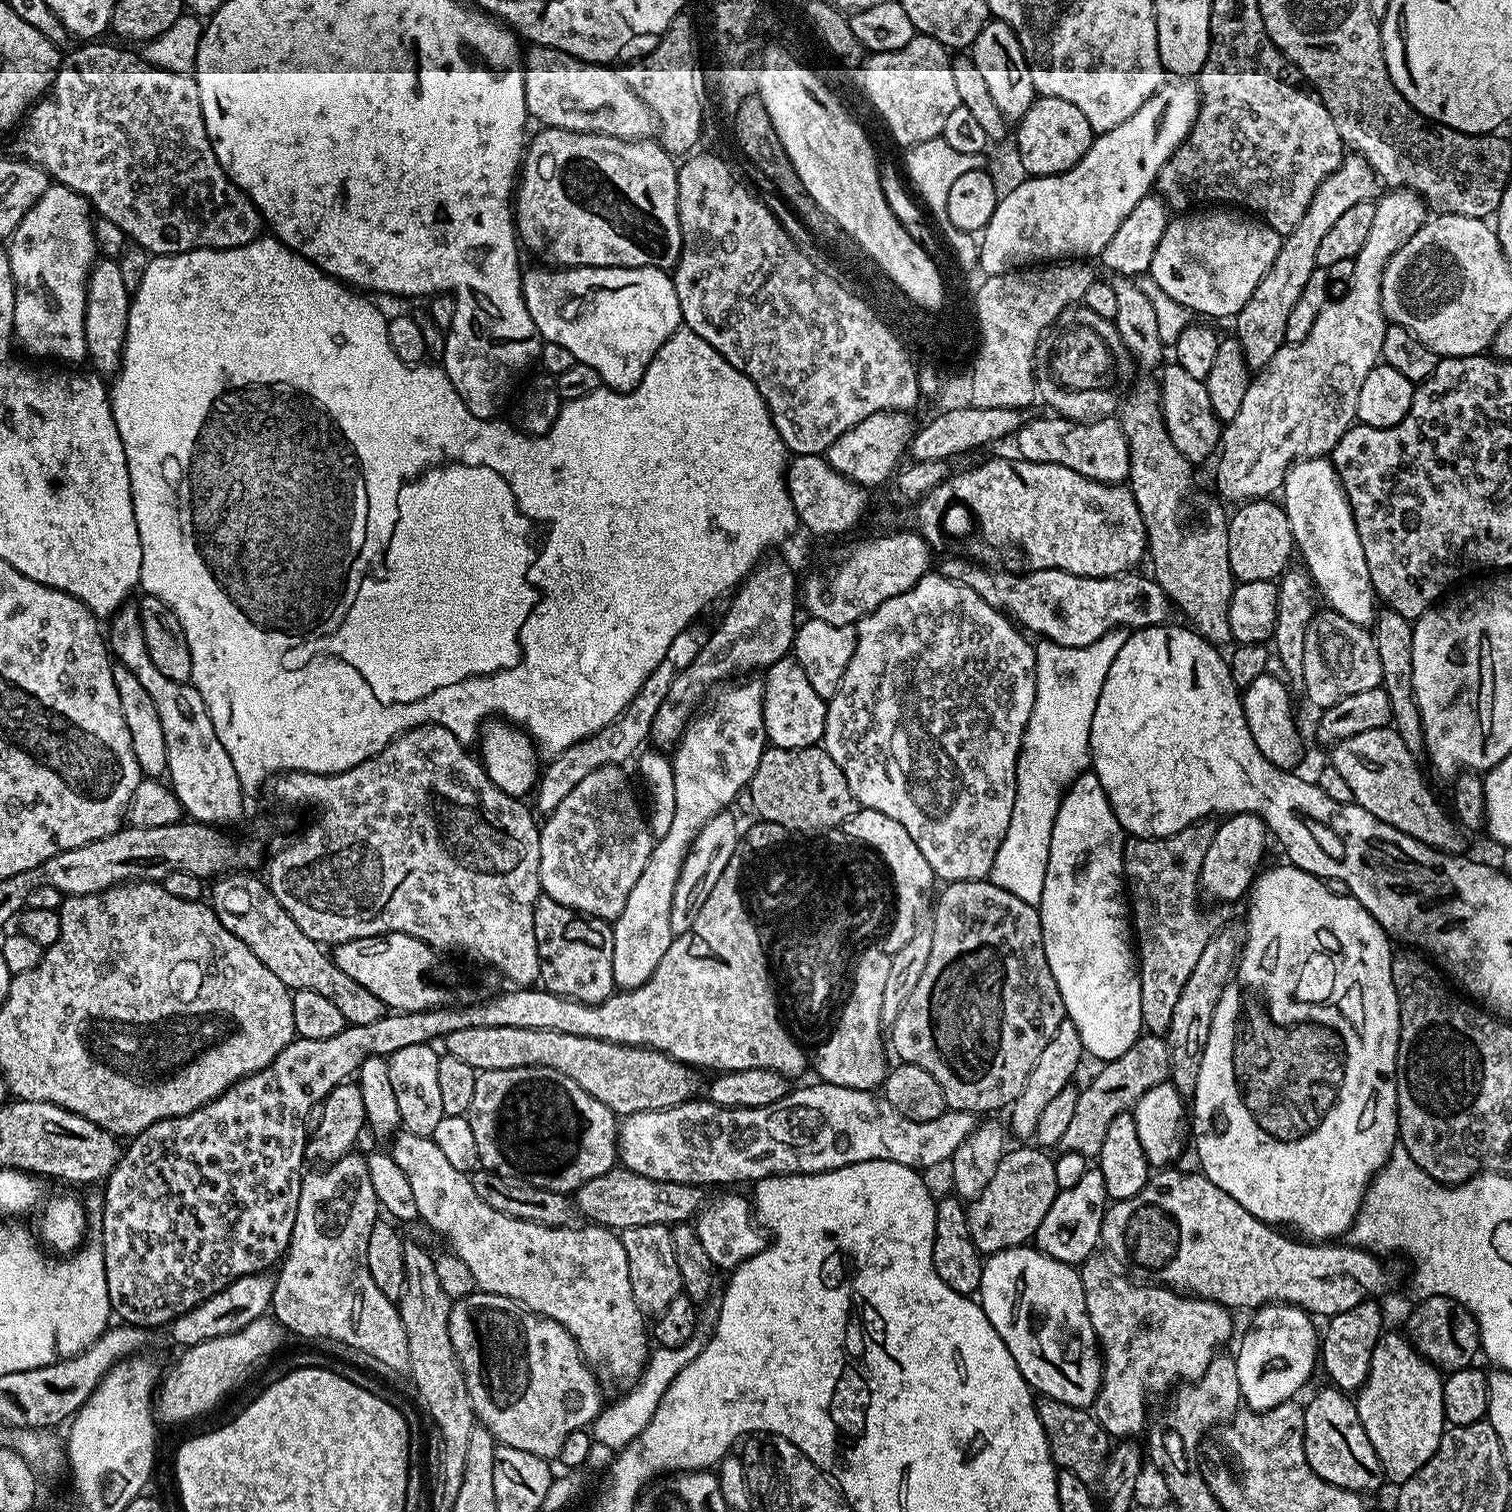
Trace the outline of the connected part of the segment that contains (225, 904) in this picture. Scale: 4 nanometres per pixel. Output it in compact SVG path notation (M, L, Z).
M236 870L223 878L217 879L216 884L211 885L210 906L216 912L217 918L254 954L258 954L258 962L267 966L273 974L278 974L280 981L289 990L301 992L302 990L314 990L314 994L322 994L336 1009L338 1009L345 1025L370 1026L370 1022L378 1022L386 1014L384 1004L375 994L370 994L366 986L354 982L345 972L338 970L338 966L332 961L331 955L316 940L306 938L302 930L298 930L298 922L286 914L282 902L274 898L274 894L268 889L267 883L256 876L247 876L244 870Z

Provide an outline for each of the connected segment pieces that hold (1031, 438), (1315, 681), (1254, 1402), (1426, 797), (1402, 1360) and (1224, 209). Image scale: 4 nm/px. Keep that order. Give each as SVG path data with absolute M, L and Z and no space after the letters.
M1047 414L1041 420L1029 419L1017 430L1014 443L1019 459L1038 462L1039 464L1057 464L1070 470L1078 470L1078 474L1089 476L1091 480L1103 480L1105 484L1124 484L1130 470L1130 450L1126 442L1126 434L1122 434L1119 419L1105 418L1102 420L1065 420L1063 416Z
M1324 610L1324 613L1313 615L1306 630L1306 646L1302 650L1302 685L1308 700L1317 710L1323 710L1342 702L1342 698L1350 698L1350 694L1362 694L1362 690L1374 690L1382 682L1382 661L1378 658L1378 650L1374 646L1371 631L1365 625L1355 624L1338 613Z
M1265 1304L1262 1308L1255 1309L1254 1315L1256 1316L1252 1320L1252 1329L1245 1334L1240 1340L1240 1349L1234 1352L1234 1357L1237 1364L1238 1372L1238 1383L1241 1387L1241 1394L1243 1396L1243 1403L1247 1405L1251 1411L1254 1412L1265 1412L1266 1410L1273 1408L1274 1406L1281 1404L1286 1400L1293 1399L1297 1394L1296 1391L1303 1386L1306 1378L1309 1376L1314 1362L1316 1363L1318 1358L1318 1328L1316 1328L1312 1323L1314 1323L1313 1317L1309 1313L1305 1312L1303 1308L1298 1308L1294 1304Z
M1391 727L1366 730L1362 734L1354 734L1345 740L1337 740L1331 746L1333 748L1330 766L1334 770L1338 770L1338 774L1342 774L1342 778L1346 778L1346 783L1350 785L1350 791L1354 793L1355 803L1370 810L1370 814L1374 814L1374 818L1410 834L1415 840L1429 844L1431 848L1437 848L1439 852L1463 853L1464 838L1462 835L1464 834L1446 808L1446 813L1444 813L1443 806L1436 801L1435 794L1428 789L1423 774L1416 769L1417 757L1406 746L1406 742L1402 742L1402 738L1395 730Z
M1385 1331L1374 1346L1370 1370L1364 1385L1358 1390L1354 1403L1358 1418L1382 1462L1382 1470L1393 1485L1410 1479L1438 1450L1446 1431L1441 1369L1431 1364L1413 1348L1407 1335Z
M1208 206L1203 210L1188 210L1177 216L1180 216L1177 220L1176 217L1169 219L1168 229L1162 234L1162 242L1158 242L1158 250L1154 250L1154 262L1150 269L1154 282L1158 282L1165 294L1174 298L1174 302L1186 306L1193 314L1200 315L1201 312L1204 316L1235 317L1242 306L1246 306L1250 294L1254 294L1260 279L1270 270L1274 258L1278 258L1281 233L1255 215L1228 206Z

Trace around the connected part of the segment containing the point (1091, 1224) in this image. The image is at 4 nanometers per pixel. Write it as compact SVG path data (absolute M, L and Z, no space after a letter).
M1092 1166L1086 1174L1082 1174L1078 1186L1059 1189L1050 1206L1046 1210L1046 1218L1042 1218L1034 1237L1035 1247L1050 1258L1063 1264L1079 1266L1097 1251L1101 1243L1100 1231L1104 1221L1104 1209L1110 1201L1106 1194L1106 1182L1102 1182L1099 1167Z

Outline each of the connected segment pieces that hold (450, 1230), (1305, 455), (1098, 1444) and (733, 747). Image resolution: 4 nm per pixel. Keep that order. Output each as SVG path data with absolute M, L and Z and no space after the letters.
M400 1130L395 1133L392 1142L390 1155L398 1166L402 1166L402 1174L406 1174L410 1181L420 1220L448 1239L447 1247L466 1262L479 1291L510 1298L515 1304L561 1324L576 1340L585 1361L605 1381L608 1379L612 1384L631 1386L639 1380L650 1355L650 1332L644 1313L634 1302L634 1290L630 1290L630 1262L626 1262L626 1246L622 1246L619 1235L613 1229L591 1222L581 1223L581 1228L555 1228L507 1216L494 1210L494 1206L486 1206L486 1202L474 1194L471 1179L450 1166L450 1161L431 1138Z
M1406 188L1385 191L1375 201L1375 205L1374 223L1370 225L1366 242L1362 242L1362 250L1358 250L1354 260L1354 274L1342 292L1344 297L1341 300L1329 299L1322 314L1318 314L1314 326L1310 326L1310 334L1306 334L1306 338L1297 344L1285 343L1284 347L1276 351L1270 363L1249 379L1248 389L1242 397L1242 407L1232 420L1223 425L1214 466L1215 491L1221 499L1244 502L1271 497L1274 494L1272 492L1277 493L1283 487L1284 476L1296 461L1327 457L1342 434L1346 434L1356 420L1362 382L1366 382L1366 374L1370 374L1370 370L1382 360L1380 351L1386 321L1380 301L1380 287L1384 263L1411 236L1416 236L1430 218L1428 205L1420 199L1419 194L1409 192Z
M1040 1396L1036 1402L1036 1413L1042 1422L1046 1442L1050 1446L1052 1461L1057 1469L1065 1468L1070 1474L1078 1474L1082 1482L1095 1485L1104 1475L1104 1463L1108 1461L1110 1437L1089 1409L1070 1406L1049 1396Z
M759 679L752 680L749 684L735 684L728 686L733 688L728 688L725 692L715 693L717 696L712 709L709 712L701 711L693 719L671 753L670 759L674 770L674 822L670 826L670 831L653 843L650 862L646 862L646 870L642 870L642 878L634 882L634 890L630 890L630 898L626 898L626 906L622 906L622 914L612 924L614 982L617 989L642 986L650 978L650 974L658 970L658 962L662 962L662 954L666 954L666 950L674 939L670 926L672 899L684 860L688 856L688 849L709 820L713 820L718 813L732 806L728 804L734 803L736 795L747 789L748 783L754 778L754 770L758 770L758 762L766 747L762 684Z

